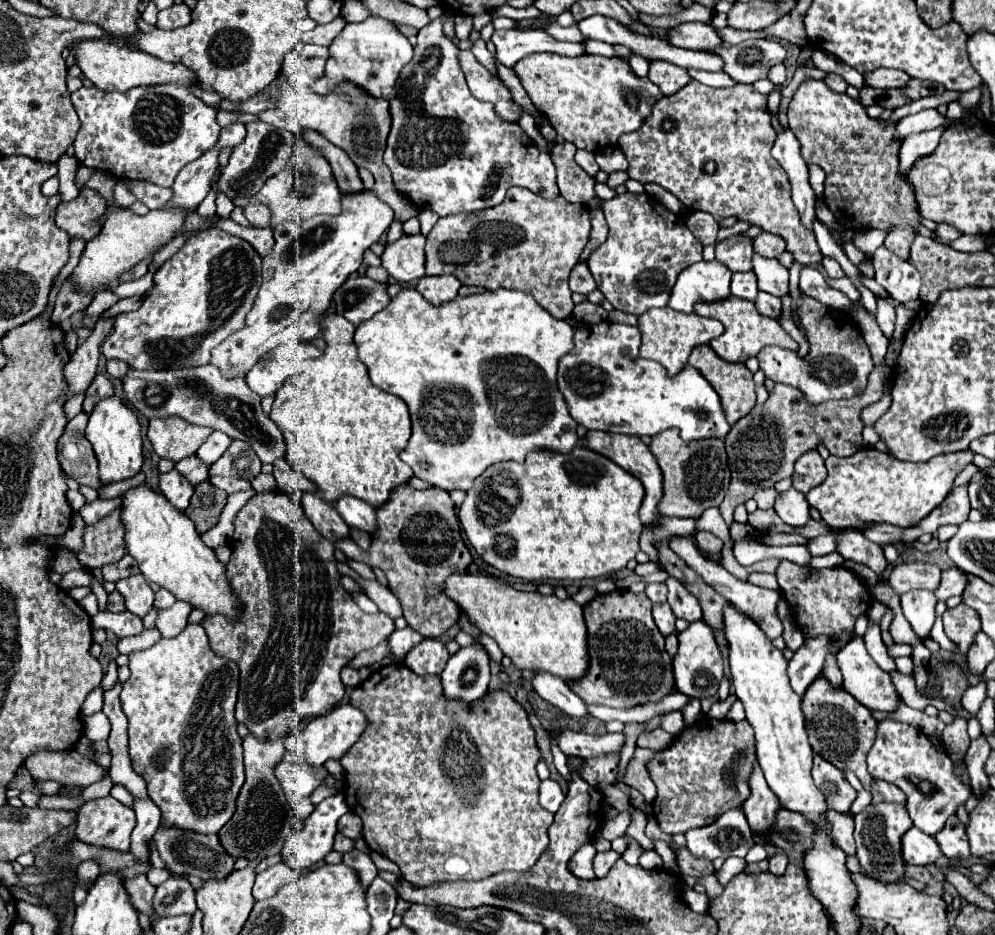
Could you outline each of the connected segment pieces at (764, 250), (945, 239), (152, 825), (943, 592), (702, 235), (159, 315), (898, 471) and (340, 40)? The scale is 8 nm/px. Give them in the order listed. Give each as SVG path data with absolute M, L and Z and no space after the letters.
M763 231L759 237L755 237L753 247L755 247L755 253L763 257L779 257L781 253L785 253L785 239Z
M939 223L939 229L937 229L937 235L939 235L941 243L949 245L949 241L957 239L957 237L961 235L961 231L957 231L955 227L949 227L949 225L945 225L945 223Z
M133 797L133 811L137 817L137 827L133 829L131 849L137 851L137 855L141 855L141 859L149 859L147 843L159 827L161 811L157 811L157 805L151 799L143 799L143 797Z
M953 567L941 573L941 581L939 581L939 587L935 589L935 595L939 601L947 601L949 597L961 595L963 589L965 589L965 573Z
M699 211L697 213L691 213L687 217L687 227L703 243L703 247L715 245L717 233L719 233L719 223L709 213L699 213Z
M209 229L189 237L185 245L153 275L153 287L145 293L143 305L137 311L121 313L115 317L113 331L103 341L101 353L107 359L125 361L131 369L139 371L207 365L211 359L211 351L229 335L245 327L245 317L253 309L255 297L263 283L261 267L263 257L247 241L233 237L223 229Z
M863 447L851 457L827 457L827 479L811 489L807 493L807 501L819 509L821 517L829 521L831 527L835 529L845 529L845 527L861 527L865 523L891 523L899 527L911 527L917 525L929 511L933 511L949 493L953 487L953 481L957 475L973 461L975 453L971 449L957 451L957 453L945 453L945 455L935 455L933 459L925 463L901 463L887 453L881 453L873 447Z
M367 17L359 23L349 23L329 45L329 61L325 67L325 75L311 83L311 89L319 95L325 95L337 83L349 79L375 97L393 99L395 95L395 81L401 69L413 59L413 45L409 39L387 19L381 17Z

